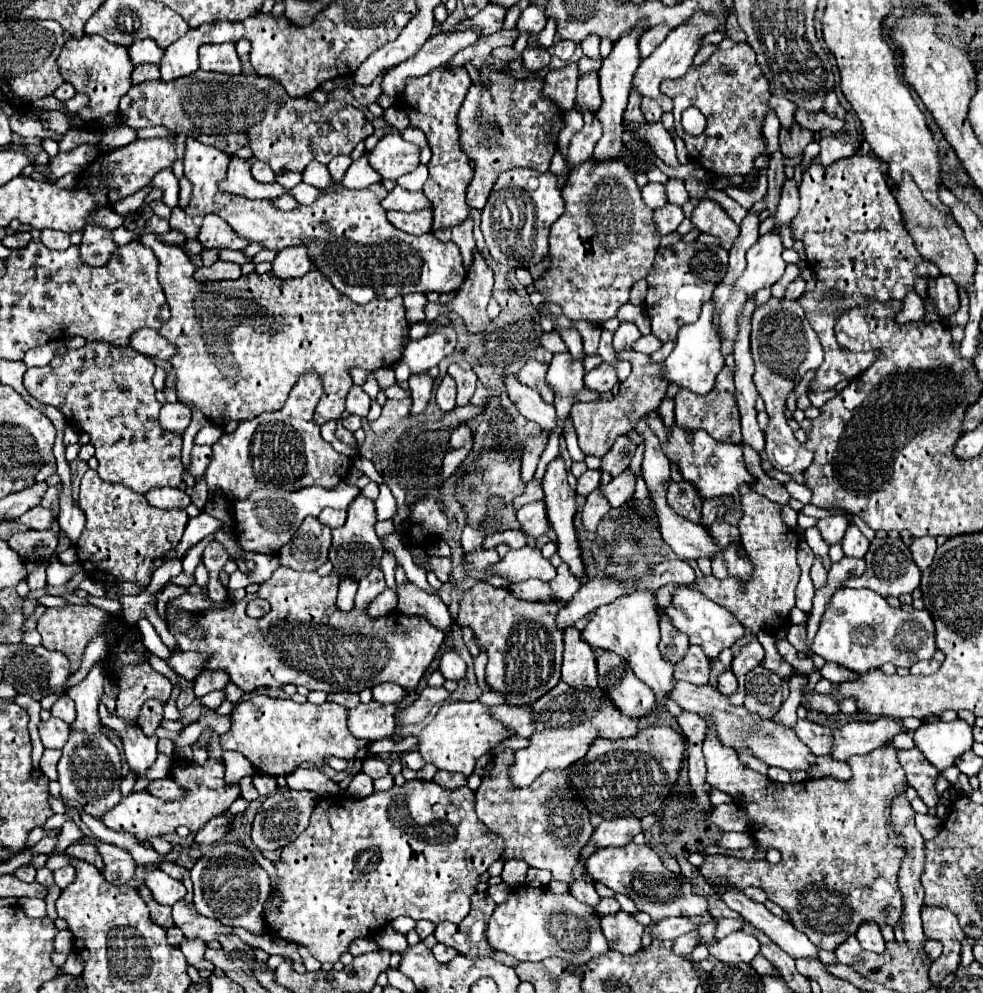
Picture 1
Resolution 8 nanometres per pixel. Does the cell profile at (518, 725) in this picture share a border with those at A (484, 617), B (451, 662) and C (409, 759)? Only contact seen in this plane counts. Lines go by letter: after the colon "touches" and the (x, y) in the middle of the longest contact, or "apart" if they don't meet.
A: touches (519, 704)
B: apart
C: apart

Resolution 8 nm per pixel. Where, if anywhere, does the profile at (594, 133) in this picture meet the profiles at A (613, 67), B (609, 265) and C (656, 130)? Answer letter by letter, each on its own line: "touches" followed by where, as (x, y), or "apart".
A: touches (601, 132)
B: touches (582, 161)
C: apart

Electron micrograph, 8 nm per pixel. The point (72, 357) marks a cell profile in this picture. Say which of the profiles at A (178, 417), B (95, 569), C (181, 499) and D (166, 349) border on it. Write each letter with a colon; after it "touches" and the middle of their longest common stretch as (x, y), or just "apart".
A: touches (165, 428)
B: touches (118, 483)
C: touches (163, 487)
D: touches (139, 352)

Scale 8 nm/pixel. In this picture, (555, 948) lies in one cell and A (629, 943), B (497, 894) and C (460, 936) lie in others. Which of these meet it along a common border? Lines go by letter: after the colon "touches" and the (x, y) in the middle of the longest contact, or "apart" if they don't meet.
A: touches (604, 934)
B: touches (506, 899)
C: touches (486, 930)

